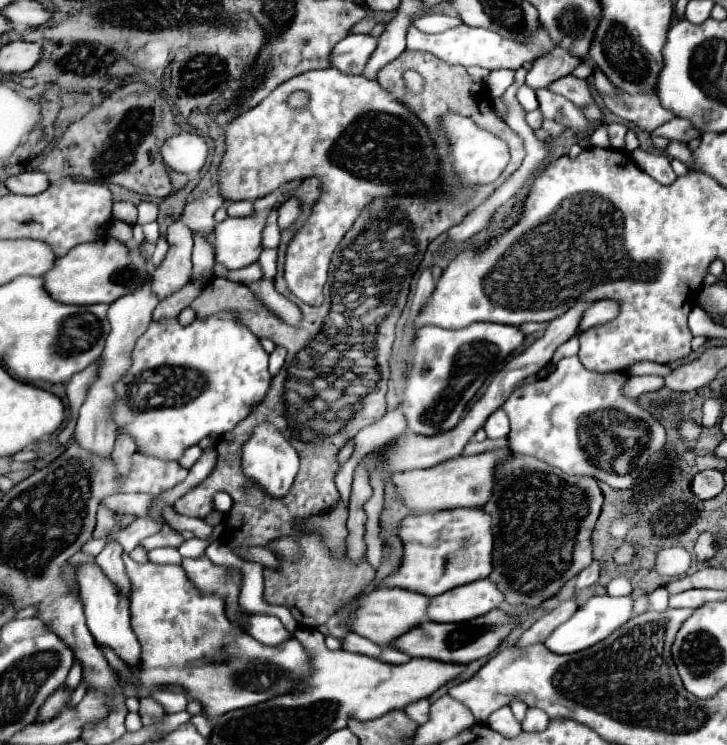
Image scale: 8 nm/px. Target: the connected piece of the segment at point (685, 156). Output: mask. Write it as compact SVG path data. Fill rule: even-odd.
M670 140L669 145L666 149L667 156L672 159L678 159L683 162L689 169L694 166L694 159L691 150L688 148L687 144Z

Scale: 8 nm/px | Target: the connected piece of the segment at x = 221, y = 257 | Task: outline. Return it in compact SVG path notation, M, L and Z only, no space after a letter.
M268 194L264 198L258 198L254 202L256 214L250 218L226 218L224 222L214 226L212 232L212 244L214 244L214 258L218 264L226 266L228 270L238 270L238 268L246 268L250 264L254 264L262 252L260 246L260 236L262 236L262 228L266 224L266 216L270 212L270 208L274 208L274 204L278 202L278 194Z

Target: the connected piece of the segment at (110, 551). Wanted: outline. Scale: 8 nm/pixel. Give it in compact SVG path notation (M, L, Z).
M116 540L104 546L104 550L96 556L96 564L104 570L108 578L112 578L112 582L120 588L124 596L130 596L130 582L126 578L124 562L122 562L122 546Z

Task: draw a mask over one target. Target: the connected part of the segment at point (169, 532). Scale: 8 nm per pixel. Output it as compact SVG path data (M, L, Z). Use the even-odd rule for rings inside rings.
M162 519L162 522L160 532L142 540L140 546L150 551L159 546L177 548L183 543L184 538L182 538L181 534L171 528L164 519Z

